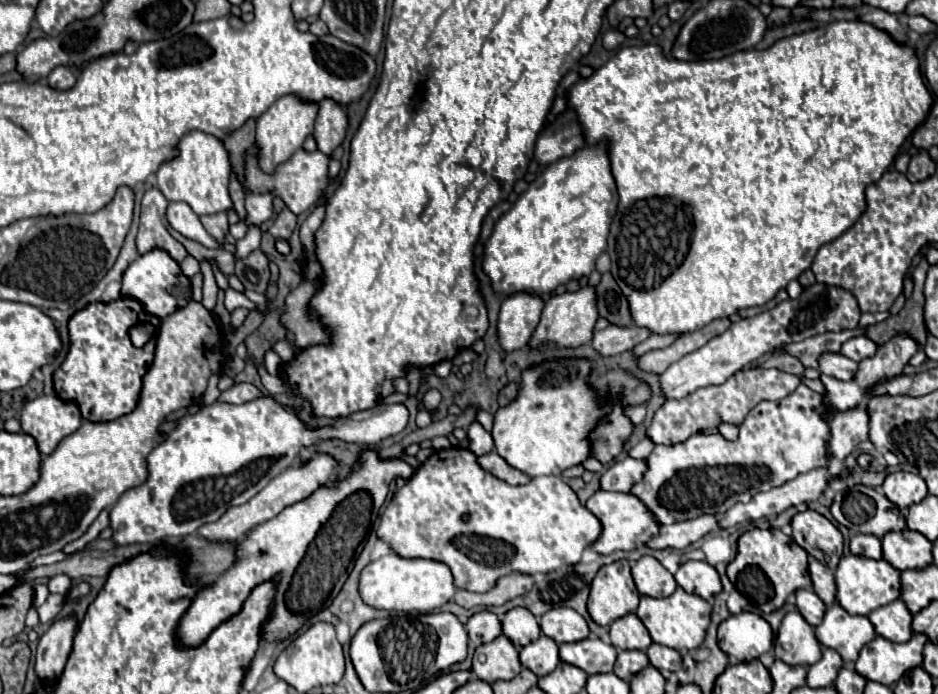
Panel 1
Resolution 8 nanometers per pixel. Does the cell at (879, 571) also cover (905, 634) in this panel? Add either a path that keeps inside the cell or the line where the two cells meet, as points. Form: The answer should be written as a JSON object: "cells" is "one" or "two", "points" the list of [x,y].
{"cells":"two","points":[[868,616],[873,610],[876,610],[881,606],[886,606],[887,604],[890,604],[891,602],[894,602],[895,600],[898,600],[901,597]]}

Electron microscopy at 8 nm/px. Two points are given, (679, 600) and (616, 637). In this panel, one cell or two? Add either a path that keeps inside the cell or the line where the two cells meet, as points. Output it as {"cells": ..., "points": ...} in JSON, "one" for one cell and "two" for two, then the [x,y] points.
{"cells":"two","points":[[635,613],[639,616],[641,622],[645,624],[645,628],[649,631],[654,643]]}

